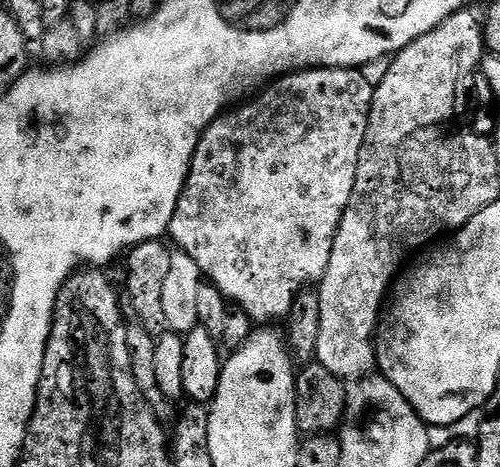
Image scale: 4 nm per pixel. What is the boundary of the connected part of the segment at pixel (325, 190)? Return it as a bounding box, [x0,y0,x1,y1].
[168,68,374,324]

